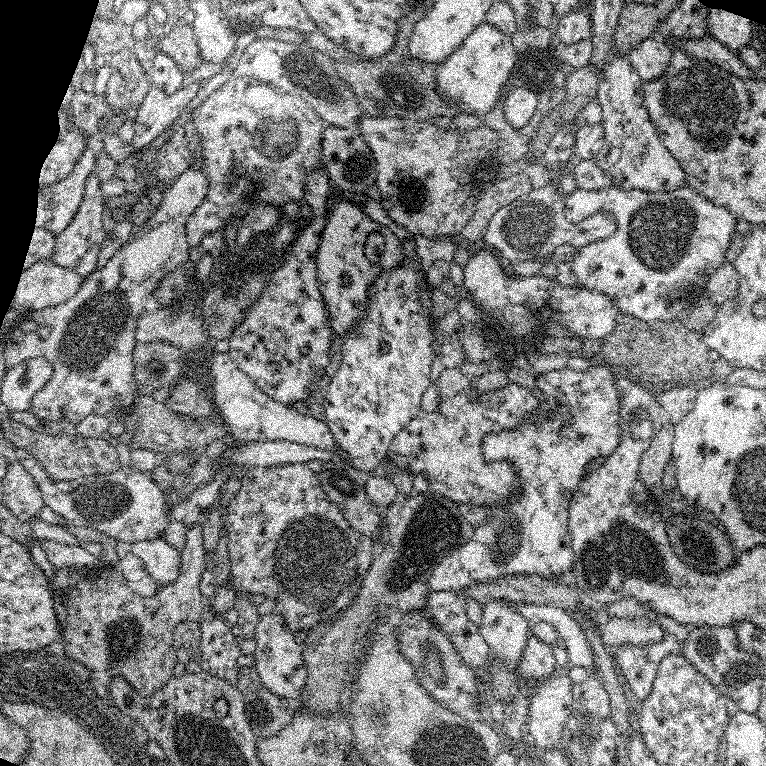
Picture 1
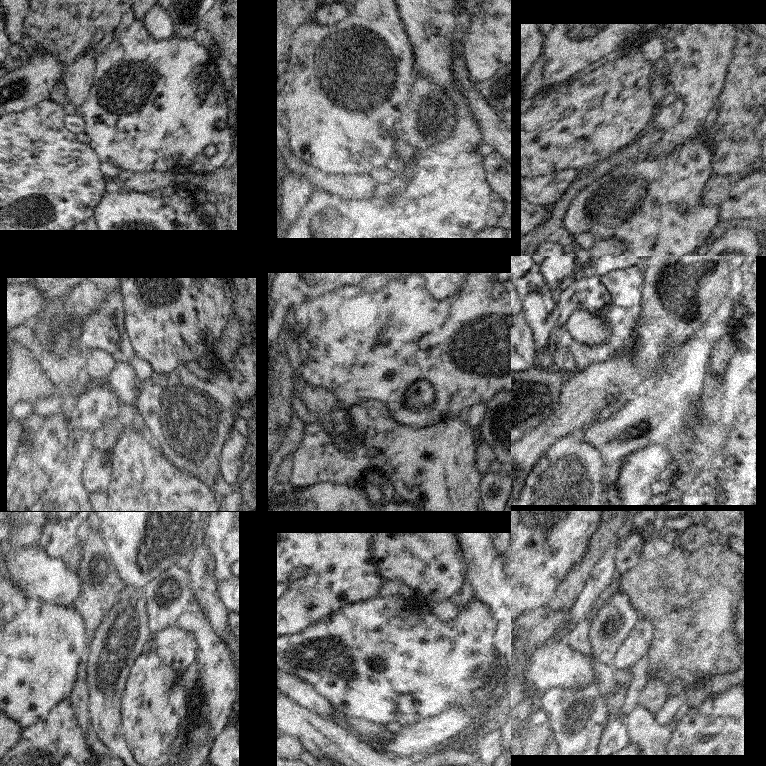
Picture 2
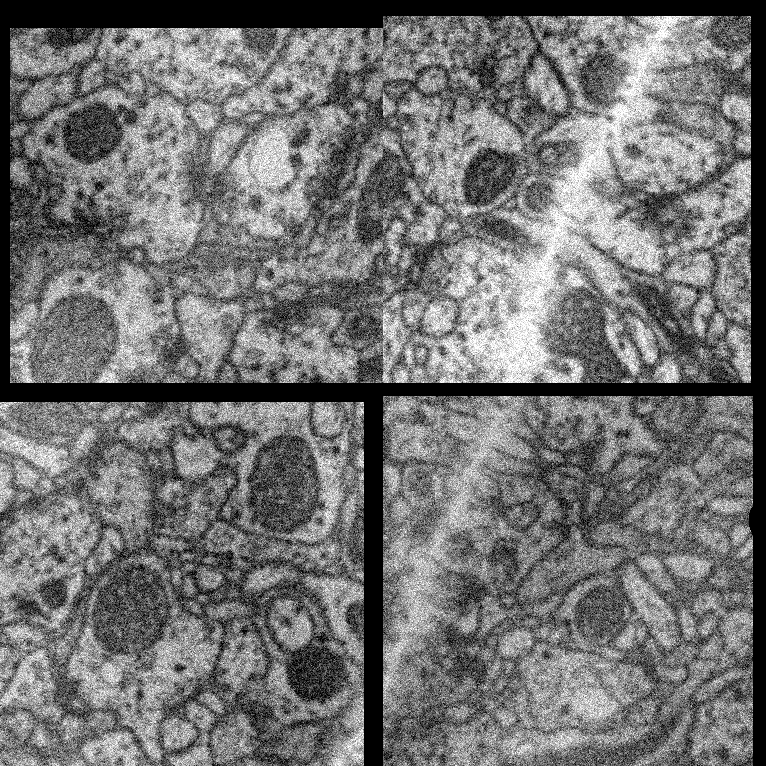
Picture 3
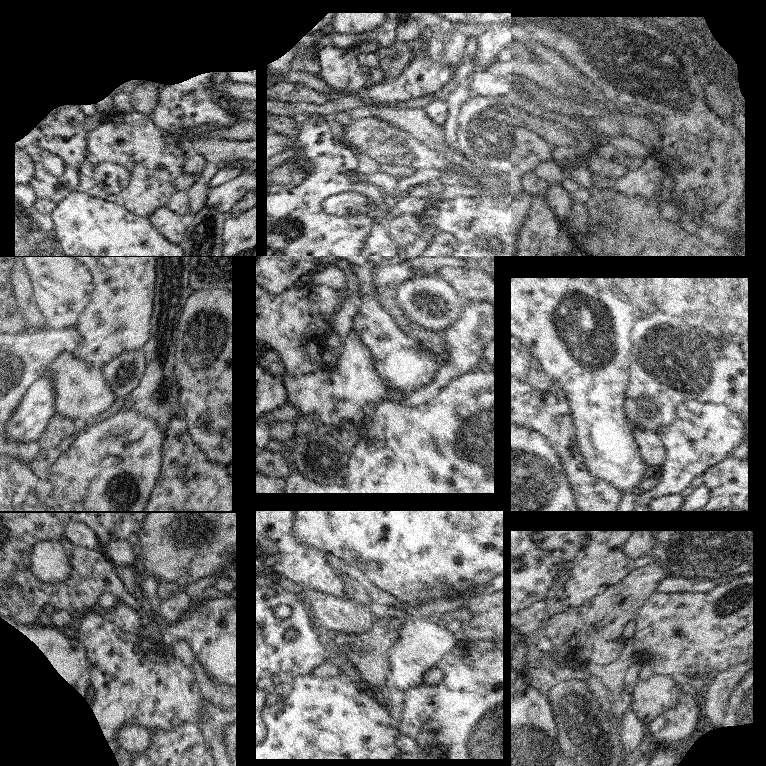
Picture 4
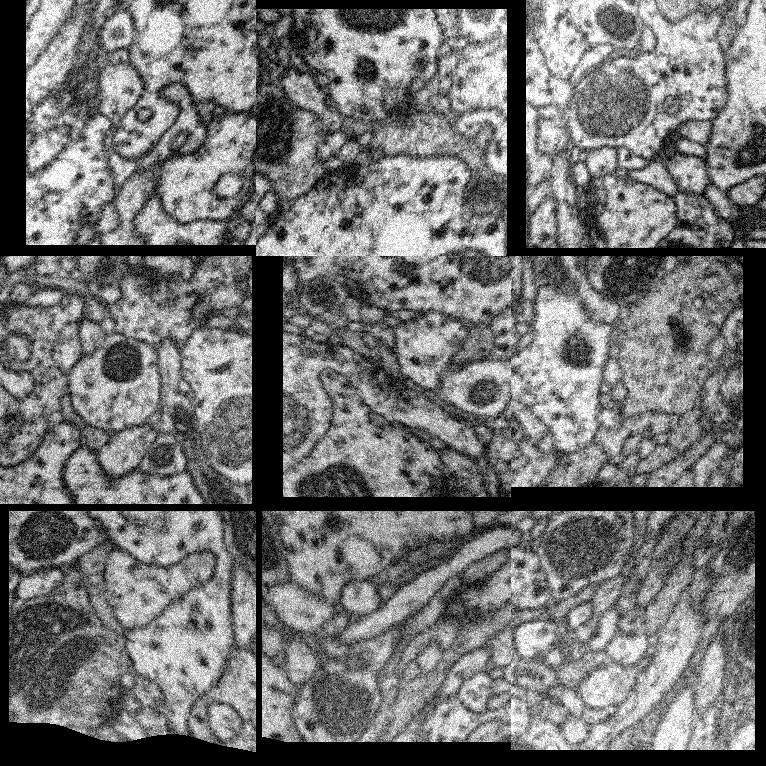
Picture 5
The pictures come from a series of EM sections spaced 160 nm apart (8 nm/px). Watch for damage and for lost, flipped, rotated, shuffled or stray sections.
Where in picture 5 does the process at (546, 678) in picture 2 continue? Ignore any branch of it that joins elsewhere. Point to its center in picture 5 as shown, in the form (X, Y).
(629, 650)

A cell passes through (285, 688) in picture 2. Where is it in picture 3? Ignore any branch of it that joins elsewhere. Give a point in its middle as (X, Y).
(643, 337)

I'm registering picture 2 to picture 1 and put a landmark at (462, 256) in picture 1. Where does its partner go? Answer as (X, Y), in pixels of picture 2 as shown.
(231, 487)

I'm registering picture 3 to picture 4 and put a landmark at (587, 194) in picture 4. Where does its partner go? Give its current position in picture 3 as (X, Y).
(492, 663)

